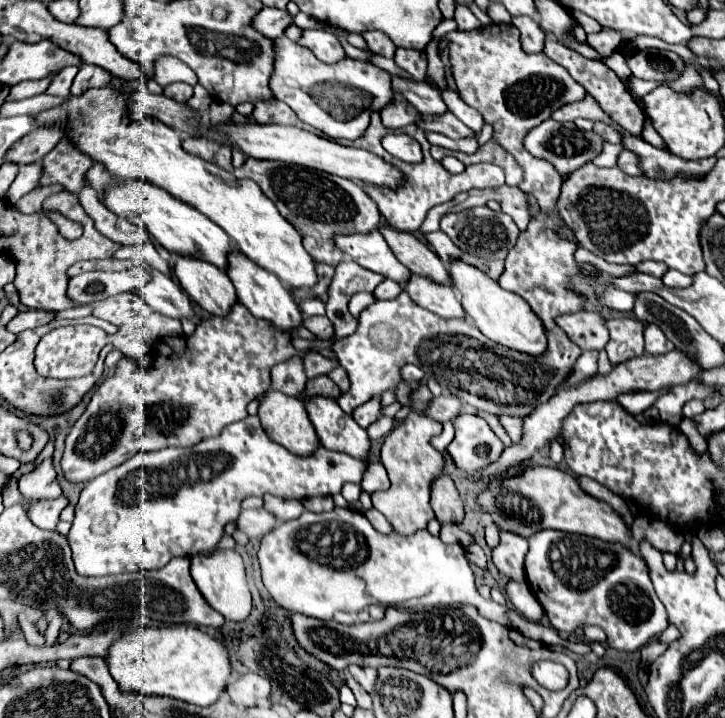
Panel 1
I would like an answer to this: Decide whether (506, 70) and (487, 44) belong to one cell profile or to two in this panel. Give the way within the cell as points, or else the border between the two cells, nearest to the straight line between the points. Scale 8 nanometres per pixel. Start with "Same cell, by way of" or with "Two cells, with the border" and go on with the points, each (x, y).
Same cell, by way of (506, 59)

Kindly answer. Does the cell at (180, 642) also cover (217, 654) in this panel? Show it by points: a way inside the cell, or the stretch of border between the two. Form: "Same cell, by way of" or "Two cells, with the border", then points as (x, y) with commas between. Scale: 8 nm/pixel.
Same cell, by way of (199, 649)

